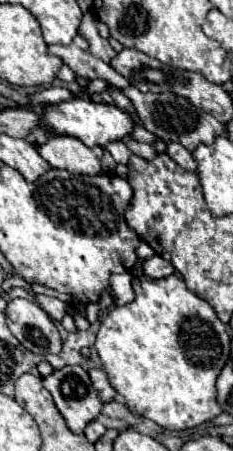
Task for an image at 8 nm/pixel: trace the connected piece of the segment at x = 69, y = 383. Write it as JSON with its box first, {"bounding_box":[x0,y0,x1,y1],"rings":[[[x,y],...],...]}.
{"bounding_box":[44,366,102,434],"rings":[[[64,366],[54,370],[44,378],[44,388],[54,396],[56,408],[74,434],[82,434],[86,424],[102,410],[98,392],[92,388],[90,376],[82,366]]]}

